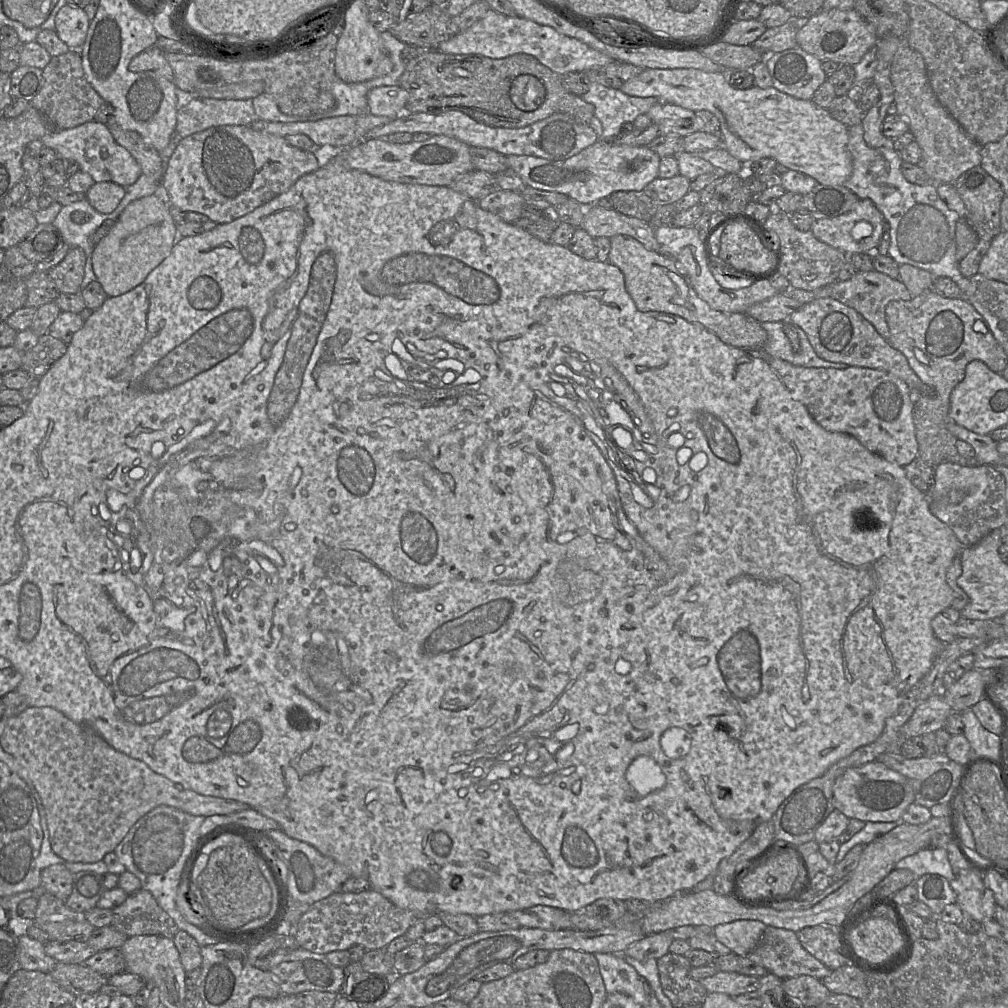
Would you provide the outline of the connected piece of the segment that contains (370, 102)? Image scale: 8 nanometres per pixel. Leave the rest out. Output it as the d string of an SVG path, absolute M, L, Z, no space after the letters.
M399 85L376 87L367 94L366 113L393 119L405 111L407 101L408 92Z

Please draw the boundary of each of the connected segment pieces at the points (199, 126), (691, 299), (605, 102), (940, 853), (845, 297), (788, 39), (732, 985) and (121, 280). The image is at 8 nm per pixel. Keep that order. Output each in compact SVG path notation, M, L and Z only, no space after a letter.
M183 97L183 101L177 111L175 132L171 137L169 144L159 152L163 161L163 174L167 162L181 139L211 127L225 125L251 125L251 123L256 120L258 120L258 118L253 107L252 99L225 100L201 97Z
M616 235L611 237L610 241L611 248L608 261L618 267L623 273L626 290L640 312L665 312L677 315L688 322L702 325L730 346L749 352L763 352L763 346L767 340L767 332L763 329L761 323L745 313L722 313L713 310L696 294L686 277L680 273L680 268L671 257L664 253L646 249L639 241L629 236Z
M591 82L581 98L594 106L594 117L602 125L601 140L613 140L619 136L624 123L633 123L637 116L647 113L659 102L654 97L629 96L620 89L605 87L597 82Z
M927 847L917 853L907 856L895 864L894 869L908 869L917 878L924 874L937 874L948 881L955 878L945 848Z
M873 270L855 273L847 281L836 281L831 285L830 297L856 310L874 326L880 336L888 341L890 331L885 319L886 306L891 301L910 300L912 295L899 279L892 279Z
M791 16L785 24L767 28L751 45L754 49L765 54L782 52L797 46L796 34L797 29L794 25L794 18Z
M718 971L699 980L708 993L723 993L731 997L758 990L759 978L734 972Z
M153 194L131 201L115 220L113 227L95 245L91 260L96 280L108 297L120 296L141 284L148 274L170 253L175 244L177 224L169 213L169 204L160 194Z

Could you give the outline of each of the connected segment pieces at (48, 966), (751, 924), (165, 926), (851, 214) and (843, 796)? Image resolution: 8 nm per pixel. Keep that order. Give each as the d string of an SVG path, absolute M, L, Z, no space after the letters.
M27 934L16 939L16 955L19 967L25 970L50 973L57 962L48 956L44 944Z
M736 920L713 928L718 941L739 956L747 956L761 938L766 925L759 920Z
M142 888L113 909L111 926L127 937L157 935L173 939L179 930L153 895Z
M860 199L848 213L829 219L816 219L810 231L820 241L845 254L874 253L880 243L885 219L870 199Z
M875 760L848 768L834 783L834 807L849 819L864 822L899 822L903 812L914 803L914 792L907 777Z

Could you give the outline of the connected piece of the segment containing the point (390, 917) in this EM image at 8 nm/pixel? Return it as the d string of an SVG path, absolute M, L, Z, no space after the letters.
M371 888L356 893L336 891L311 904L301 916L295 946L324 955L348 950L354 945L361 945L366 951L384 949L393 939L404 935L412 922L419 918L423 918L422 912L399 908Z

